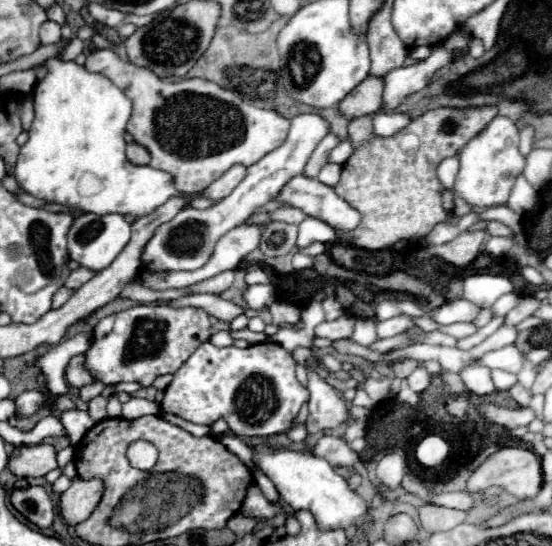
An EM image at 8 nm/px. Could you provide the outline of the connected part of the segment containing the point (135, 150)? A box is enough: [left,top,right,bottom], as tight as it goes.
[127,143,151,165]

